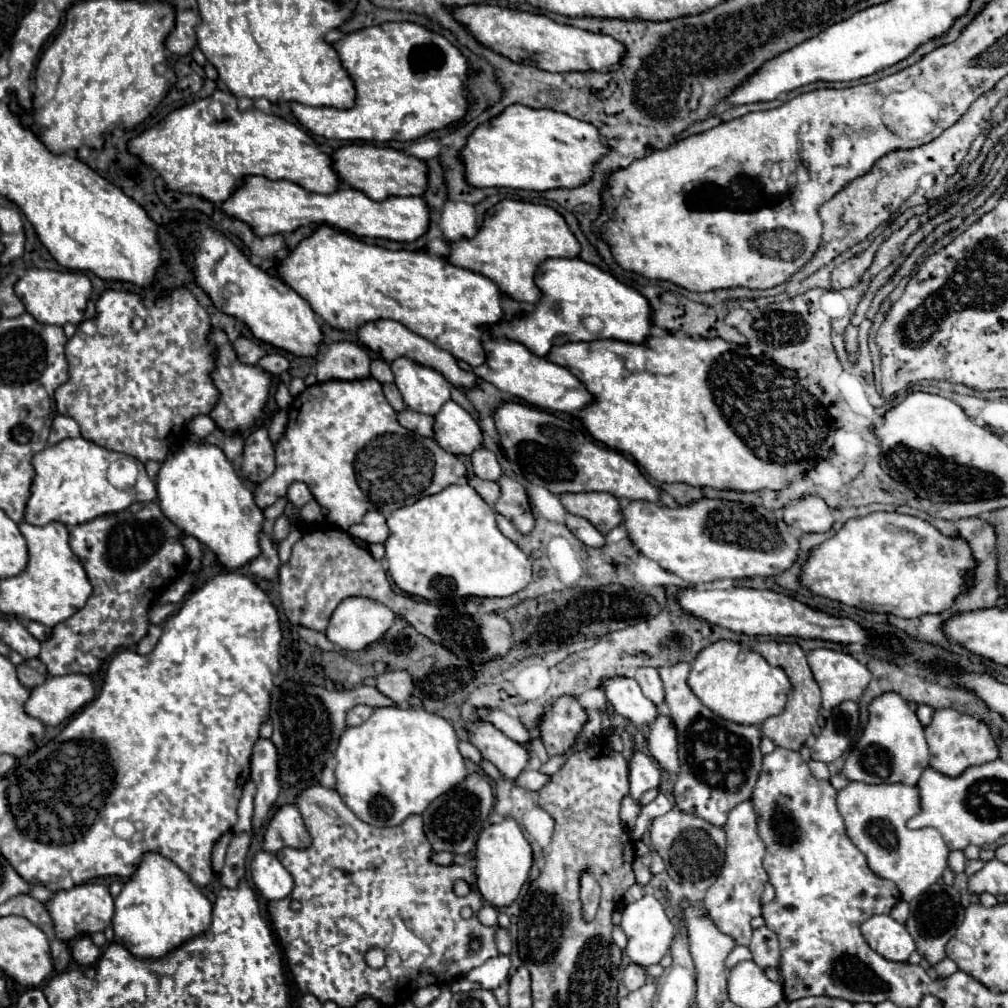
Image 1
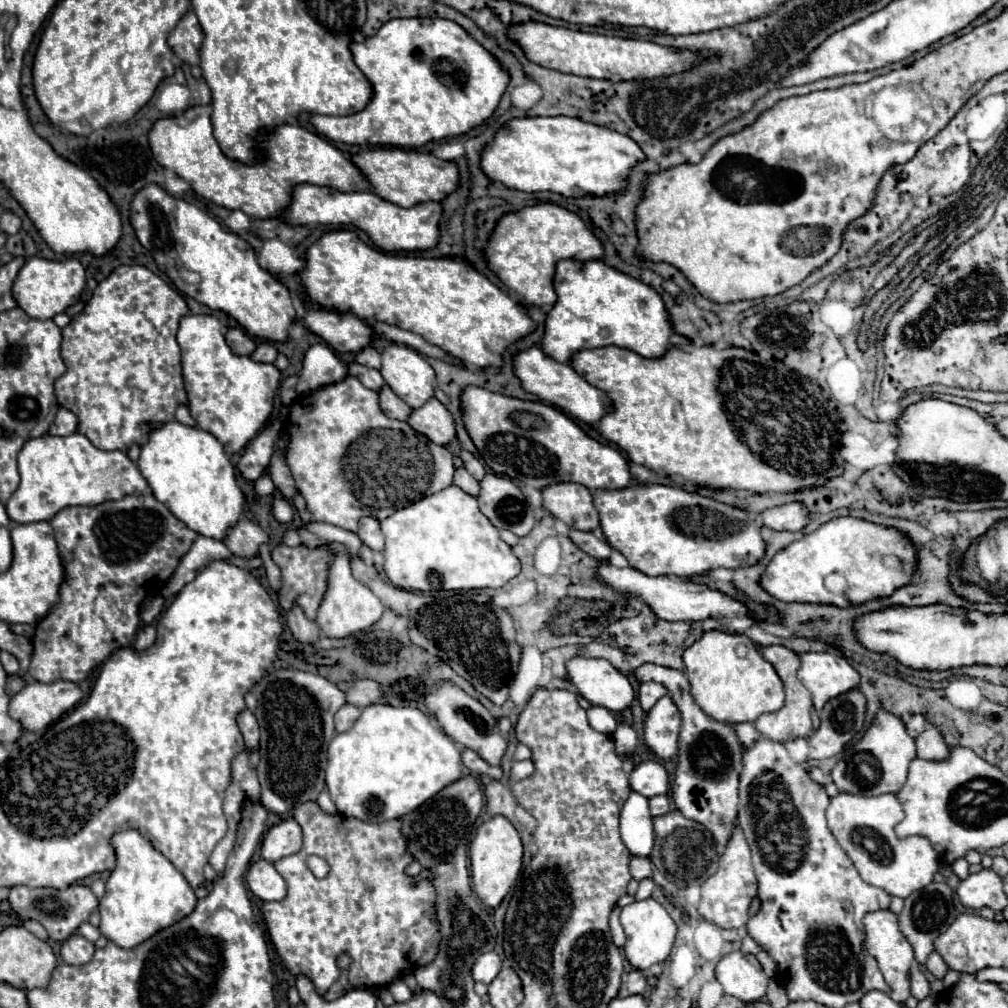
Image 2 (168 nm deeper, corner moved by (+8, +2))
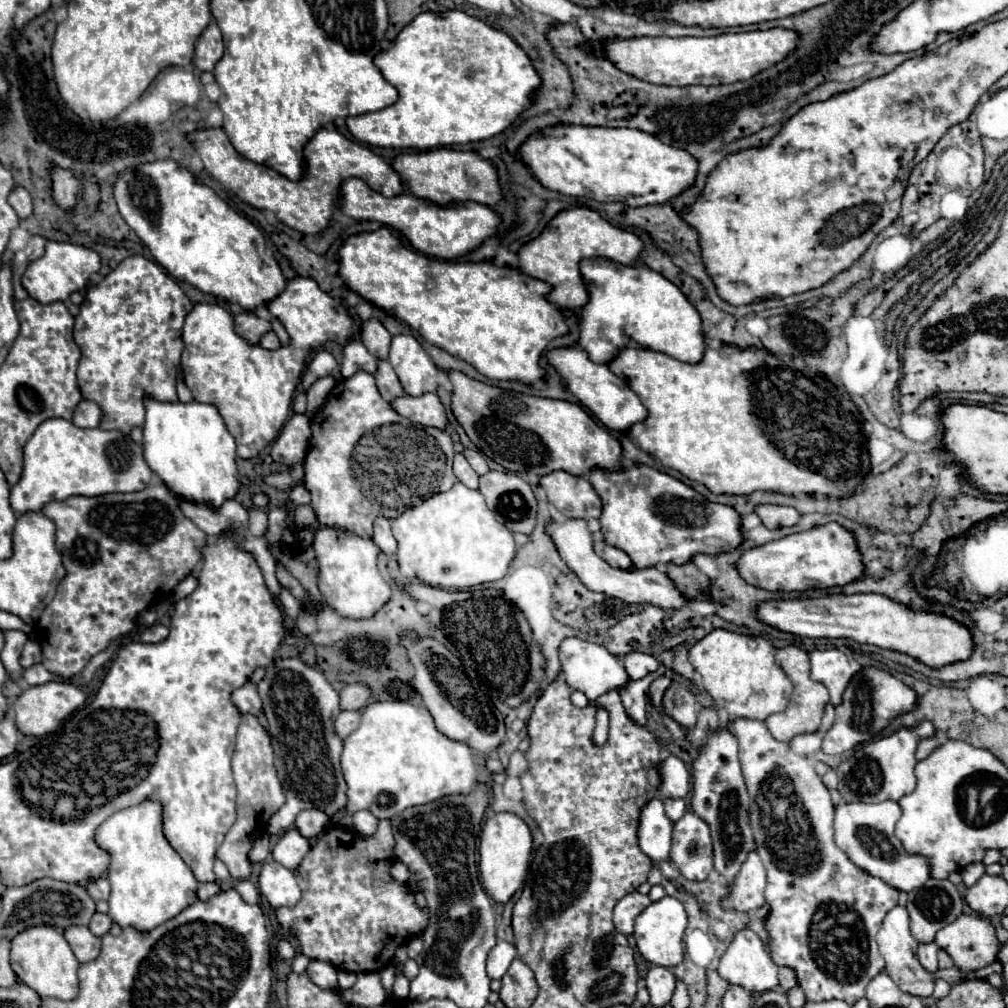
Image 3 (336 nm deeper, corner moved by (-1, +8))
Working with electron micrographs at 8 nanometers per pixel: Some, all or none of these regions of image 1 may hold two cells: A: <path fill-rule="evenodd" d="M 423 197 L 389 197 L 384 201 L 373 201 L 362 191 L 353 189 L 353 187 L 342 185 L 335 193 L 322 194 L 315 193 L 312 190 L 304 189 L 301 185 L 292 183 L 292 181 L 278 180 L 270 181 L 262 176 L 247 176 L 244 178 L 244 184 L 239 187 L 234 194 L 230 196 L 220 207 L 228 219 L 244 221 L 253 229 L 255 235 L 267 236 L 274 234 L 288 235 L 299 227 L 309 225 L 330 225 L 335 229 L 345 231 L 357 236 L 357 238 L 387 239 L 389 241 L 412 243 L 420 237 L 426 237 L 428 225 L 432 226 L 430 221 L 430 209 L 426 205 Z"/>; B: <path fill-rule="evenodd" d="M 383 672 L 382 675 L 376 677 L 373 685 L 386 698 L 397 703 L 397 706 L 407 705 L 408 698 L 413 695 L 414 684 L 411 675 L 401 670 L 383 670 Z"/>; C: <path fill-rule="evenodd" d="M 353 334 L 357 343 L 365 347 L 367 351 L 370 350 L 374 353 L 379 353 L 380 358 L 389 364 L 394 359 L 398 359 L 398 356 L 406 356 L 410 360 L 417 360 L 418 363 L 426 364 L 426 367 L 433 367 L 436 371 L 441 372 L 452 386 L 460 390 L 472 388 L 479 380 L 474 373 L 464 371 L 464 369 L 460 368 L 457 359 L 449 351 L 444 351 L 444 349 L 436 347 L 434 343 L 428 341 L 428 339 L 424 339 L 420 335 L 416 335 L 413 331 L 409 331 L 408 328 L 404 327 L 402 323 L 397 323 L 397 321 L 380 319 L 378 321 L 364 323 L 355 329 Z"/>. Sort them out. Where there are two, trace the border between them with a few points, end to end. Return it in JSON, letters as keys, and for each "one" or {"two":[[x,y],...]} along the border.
{"A":"one","B":"one","C":"one"}

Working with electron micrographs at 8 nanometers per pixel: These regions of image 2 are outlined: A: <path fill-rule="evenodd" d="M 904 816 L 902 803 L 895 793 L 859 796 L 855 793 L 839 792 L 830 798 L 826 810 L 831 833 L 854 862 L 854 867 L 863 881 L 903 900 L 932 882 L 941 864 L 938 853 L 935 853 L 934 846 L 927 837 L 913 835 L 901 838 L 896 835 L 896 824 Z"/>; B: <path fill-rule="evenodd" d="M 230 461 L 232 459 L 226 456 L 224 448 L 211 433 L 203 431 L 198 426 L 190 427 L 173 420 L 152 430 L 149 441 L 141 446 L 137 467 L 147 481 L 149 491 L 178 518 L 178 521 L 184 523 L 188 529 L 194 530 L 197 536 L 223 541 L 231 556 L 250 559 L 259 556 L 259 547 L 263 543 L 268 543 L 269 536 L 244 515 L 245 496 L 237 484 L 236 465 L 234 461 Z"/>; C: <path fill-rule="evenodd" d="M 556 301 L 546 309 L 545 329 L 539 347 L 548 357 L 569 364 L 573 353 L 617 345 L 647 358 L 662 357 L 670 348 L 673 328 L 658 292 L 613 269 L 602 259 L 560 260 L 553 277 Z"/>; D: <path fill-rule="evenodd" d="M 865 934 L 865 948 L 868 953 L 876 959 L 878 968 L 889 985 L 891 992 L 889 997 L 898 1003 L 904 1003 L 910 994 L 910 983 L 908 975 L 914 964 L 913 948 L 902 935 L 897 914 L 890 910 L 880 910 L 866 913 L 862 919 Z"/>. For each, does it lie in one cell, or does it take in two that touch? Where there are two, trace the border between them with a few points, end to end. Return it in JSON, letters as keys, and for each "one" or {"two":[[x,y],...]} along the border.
{"A":"one","B":{"two":[[243,514],[226,532],[223,540]]},"C":"one","D":"one"}

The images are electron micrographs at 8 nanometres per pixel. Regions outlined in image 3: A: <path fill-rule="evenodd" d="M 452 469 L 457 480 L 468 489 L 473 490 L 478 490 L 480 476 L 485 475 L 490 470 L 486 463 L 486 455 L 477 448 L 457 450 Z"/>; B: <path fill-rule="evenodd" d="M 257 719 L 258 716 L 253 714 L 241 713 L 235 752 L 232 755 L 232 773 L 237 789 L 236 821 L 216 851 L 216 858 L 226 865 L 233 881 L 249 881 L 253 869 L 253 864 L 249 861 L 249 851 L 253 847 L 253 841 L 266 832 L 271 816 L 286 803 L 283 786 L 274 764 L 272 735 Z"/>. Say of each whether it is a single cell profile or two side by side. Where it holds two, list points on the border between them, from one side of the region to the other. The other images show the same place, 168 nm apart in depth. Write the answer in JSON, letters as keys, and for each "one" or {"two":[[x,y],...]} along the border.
{"A":{"two":[[461,450],[461,454],[468,464],[480,475]]},"B":"one"}

